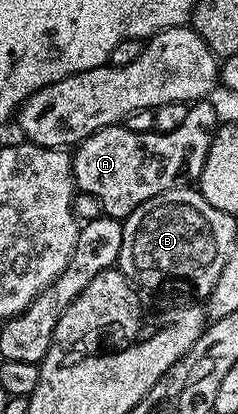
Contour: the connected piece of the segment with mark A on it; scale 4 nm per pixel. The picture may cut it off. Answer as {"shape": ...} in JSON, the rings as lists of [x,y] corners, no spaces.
{"shape":[[[213,99],[193,101],[188,118],[171,132],[133,133],[125,126],[96,130],[73,149],[74,186],[79,193],[87,192],[98,200],[103,213],[123,221],[148,198],[164,194],[179,186],[193,185],[204,170],[212,138],[220,123]]]}

